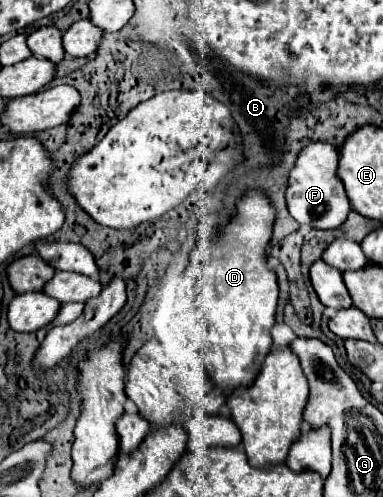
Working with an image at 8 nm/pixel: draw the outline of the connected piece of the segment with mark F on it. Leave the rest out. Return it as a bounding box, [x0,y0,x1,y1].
[287,142,351,230]

